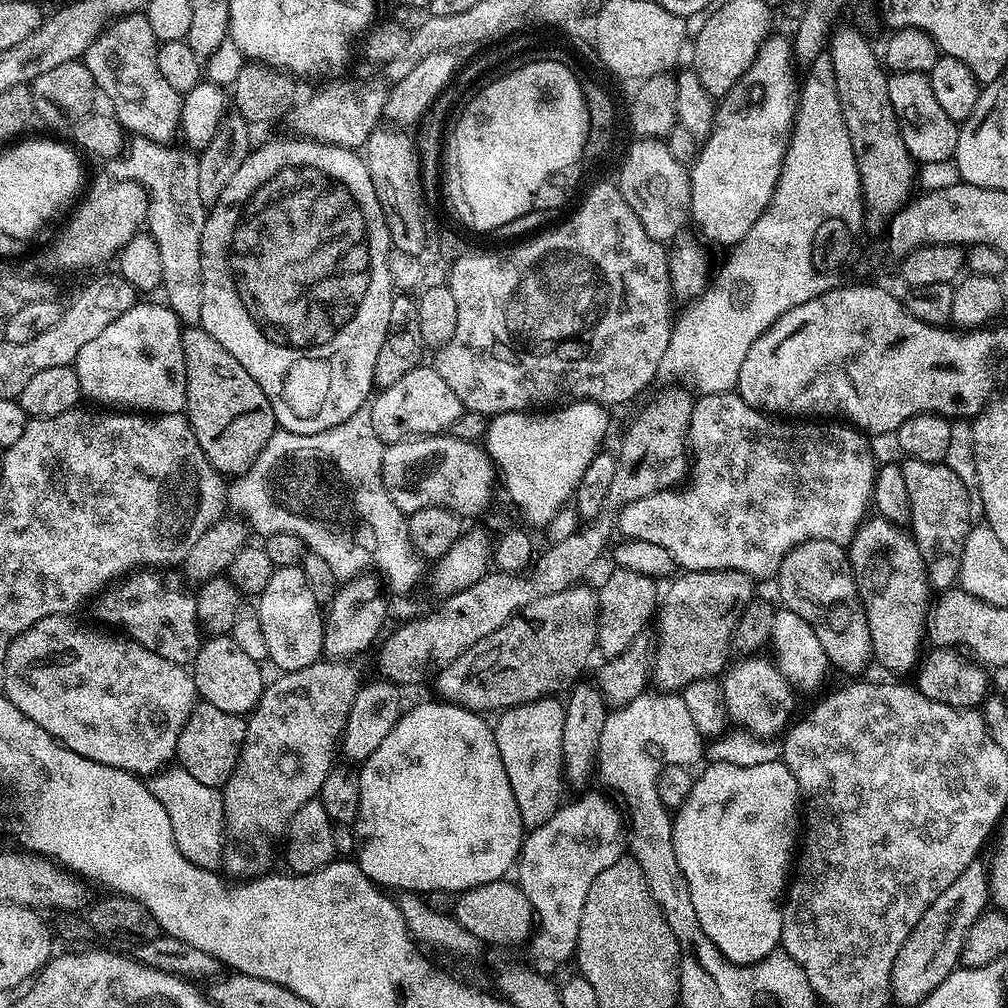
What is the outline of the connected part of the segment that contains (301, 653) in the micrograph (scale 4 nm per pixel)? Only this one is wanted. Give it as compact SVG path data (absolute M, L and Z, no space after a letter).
M301 568L275 569L254 607L262 622L262 635L266 637L268 660L276 663L280 672L302 670L321 659L325 613L310 591L310 582L306 582L306 574Z

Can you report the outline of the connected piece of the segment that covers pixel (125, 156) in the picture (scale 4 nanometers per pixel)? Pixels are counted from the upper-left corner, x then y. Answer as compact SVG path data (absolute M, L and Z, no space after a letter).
M132 136L123 153L109 159L106 166L115 179L133 180L148 192L146 231L158 242L162 257L163 299L169 310L179 317L181 325L196 326L202 318L202 230L206 206L198 194L197 157L183 147L172 146L145 136Z

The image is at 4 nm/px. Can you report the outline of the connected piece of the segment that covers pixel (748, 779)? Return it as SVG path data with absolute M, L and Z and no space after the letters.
M779 759L762 762L762 766L730 766L712 762L704 773L697 775L692 781L690 798L681 808L675 809L672 822L672 837L674 838L674 858L678 858L678 866L686 878L686 886L690 890L690 902L694 902L694 914L698 914L698 922L710 938L710 942L718 948L721 954L731 964L757 964L767 956L777 951L782 934L782 901L786 896L786 889L790 883L790 873L794 868L794 857L798 852L798 837L802 832L802 797L800 787L790 774L790 770Z

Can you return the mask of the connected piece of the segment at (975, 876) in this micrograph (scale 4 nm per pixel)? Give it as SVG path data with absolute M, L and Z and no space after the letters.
M978 858L934 898L930 910L918 918L918 926L906 938L892 971L892 997L895 1003L914 1006L922 1002L935 988L942 986L946 978L960 964L962 946L966 942L966 934L970 934L970 926L978 922L978 918L990 904L990 868L983 859Z

